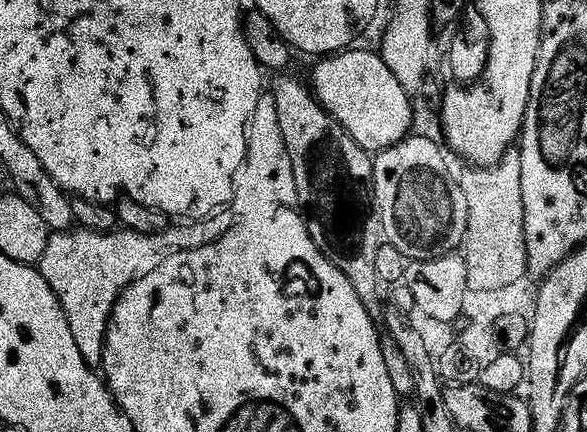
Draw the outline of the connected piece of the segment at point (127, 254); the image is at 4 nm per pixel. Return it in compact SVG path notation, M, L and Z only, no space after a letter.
M223 226L173 228L162 230L159 234L138 234L122 228L112 230L109 234L82 228L52 233L47 240L45 256L41 256L37 269L49 288L53 288L85 364L92 368L102 367L111 314L123 291L129 289L138 278L149 276L153 268L161 268L169 256L189 252L193 248L205 248L222 234Z

